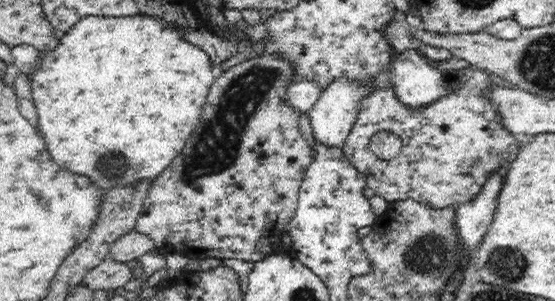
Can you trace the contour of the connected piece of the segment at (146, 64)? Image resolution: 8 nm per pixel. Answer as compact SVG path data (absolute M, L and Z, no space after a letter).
M89 16L82 18L74 28L59 40L59 43L53 48L54 50L46 51L46 56L37 63L32 74L31 93L32 106L36 107L36 124L42 140L46 142L46 150L50 158L78 174L88 178L95 188L100 191L116 188L126 188L126 186L138 186L142 184L151 184L160 176L170 163L182 152L186 141L190 138L196 125L200 122L203 106L207 102L210 85L213 83L215 71L212 70L210 61L204 52L198 47L184 42L173 30L164 26L162 22L155 18L147 16L130 16L130 17L107 17L107 16Z

